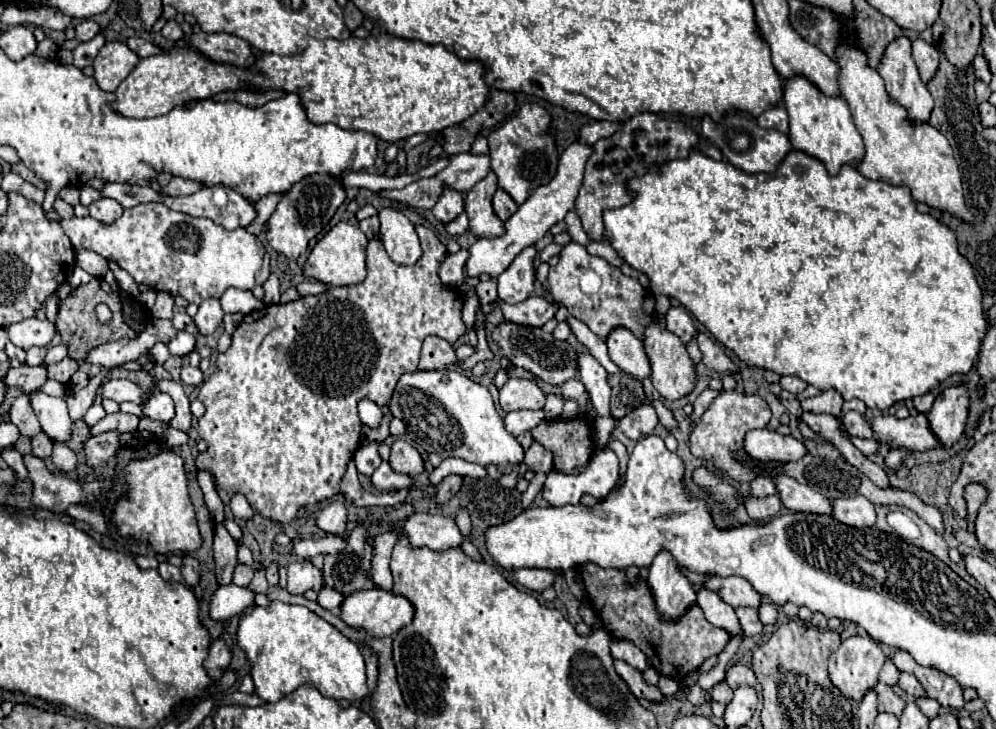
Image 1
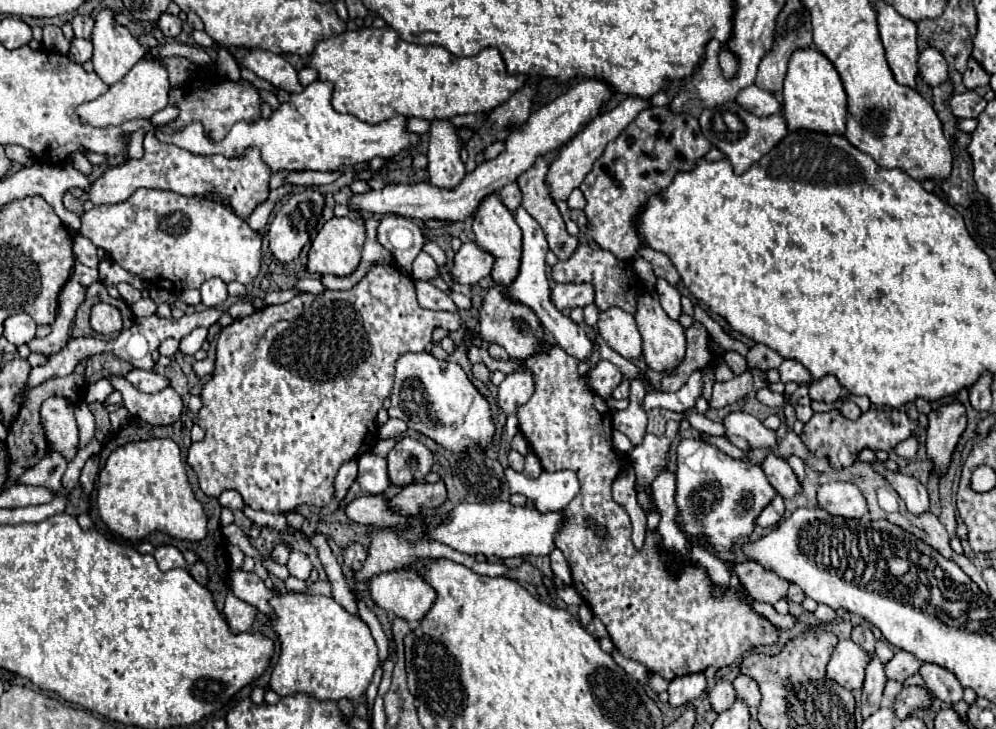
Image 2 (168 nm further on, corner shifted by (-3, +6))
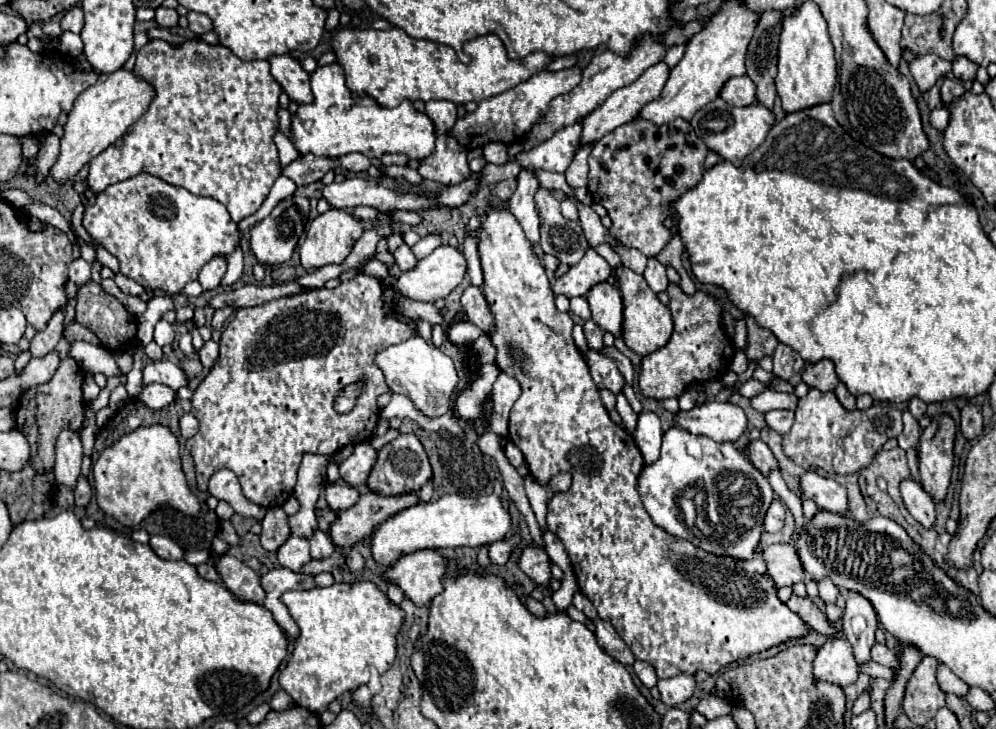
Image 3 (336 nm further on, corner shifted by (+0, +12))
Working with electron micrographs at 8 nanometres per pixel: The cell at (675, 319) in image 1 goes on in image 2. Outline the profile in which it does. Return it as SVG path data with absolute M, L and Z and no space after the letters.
M657 280L657 294L659 294L659 300L661 300L661 306L663 310L667 312L669 318L673 320L679 320L679 316L683 314L681 310L681 294L675 286L667 284L665 280Z

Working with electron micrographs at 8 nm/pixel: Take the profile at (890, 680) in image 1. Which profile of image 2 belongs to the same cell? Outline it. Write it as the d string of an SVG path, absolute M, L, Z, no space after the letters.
M879 640L877 642L877 646L875 646L875 656L883 662L883 664L887 664L891 658L893 658L893 648L889 648L889 642L887 640Z

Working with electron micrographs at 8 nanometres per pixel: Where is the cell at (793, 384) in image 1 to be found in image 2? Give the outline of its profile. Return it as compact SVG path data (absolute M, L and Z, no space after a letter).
M783 360L783 364L779 366L779 374L781 374L781 382L797 382L797 384L803 384L807 380L811 380L811 374L809 370L797 362L797 360Z

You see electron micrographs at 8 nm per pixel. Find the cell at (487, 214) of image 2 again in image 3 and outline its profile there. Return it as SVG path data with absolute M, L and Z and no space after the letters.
M494 208L486 214L478 252L484 270L482 294L494 316L494 330L488 336L496 348L496 364L504 374L516 378L522 388L510 412L508 438L520 448L530 476L540 480L540 484L548 484L556 472L568 472L572 476L568 492L556 492L556 496L548 500L546 524L564 542L580 592L592 600L598 616L616 628L634 658L652 664L658 678L672 678L682 672L696 674L698 670L716 674L732 662L812 632L812 628L778 598L778 590L760 554L752 560L716 556L652 524L636 492L644 458L632 434L610 420L588 372L588 364L572 340L574 322L570 314L556 310L546 272L518 220L506 208Z

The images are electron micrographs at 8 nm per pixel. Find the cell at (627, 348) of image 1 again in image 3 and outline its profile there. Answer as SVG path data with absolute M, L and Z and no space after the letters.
M610 282L594 284L586 296L592 320L606 332L612 332L614 336L622 334L622 296L620 290Z

